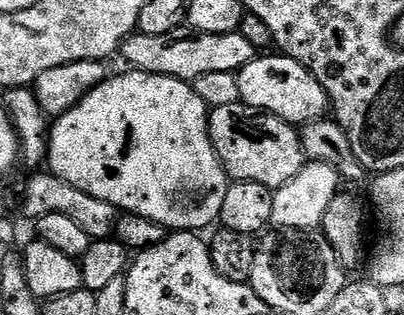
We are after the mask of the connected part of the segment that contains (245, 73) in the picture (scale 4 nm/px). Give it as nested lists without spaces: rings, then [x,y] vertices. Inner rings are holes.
[[[285,55],[278,57],[255,56],[253,61],[238,70],[241,102],[263,113],[271,113],[289,125],[301,127],[309,121],[317,121],[327,116],[330,100],[326,97],[324,87],[296,59]]]

